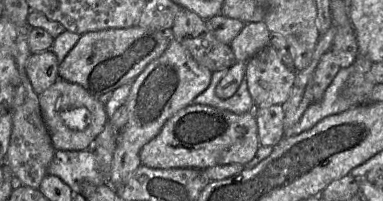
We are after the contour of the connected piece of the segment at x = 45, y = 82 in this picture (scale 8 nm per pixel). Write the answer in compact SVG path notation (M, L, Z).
M52 50L30 55L26 64L26 72L37 94L42 94L59 79L59 64Z

